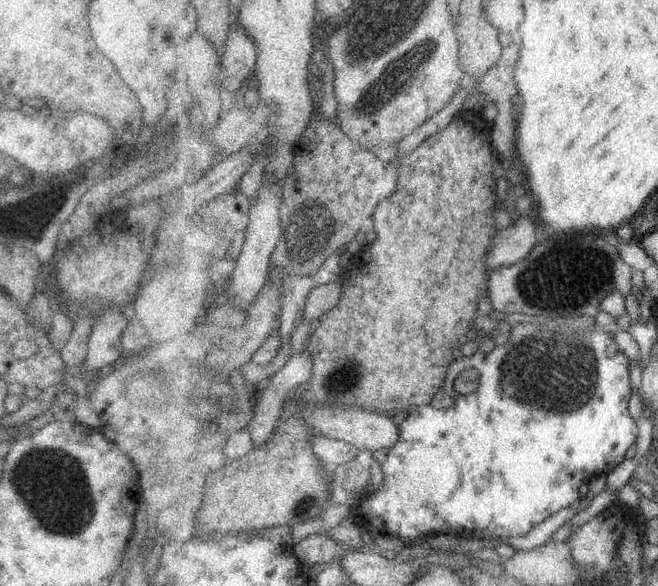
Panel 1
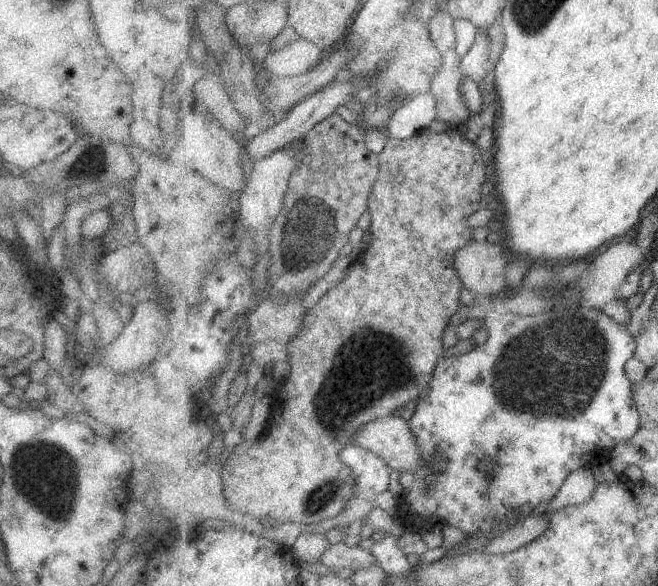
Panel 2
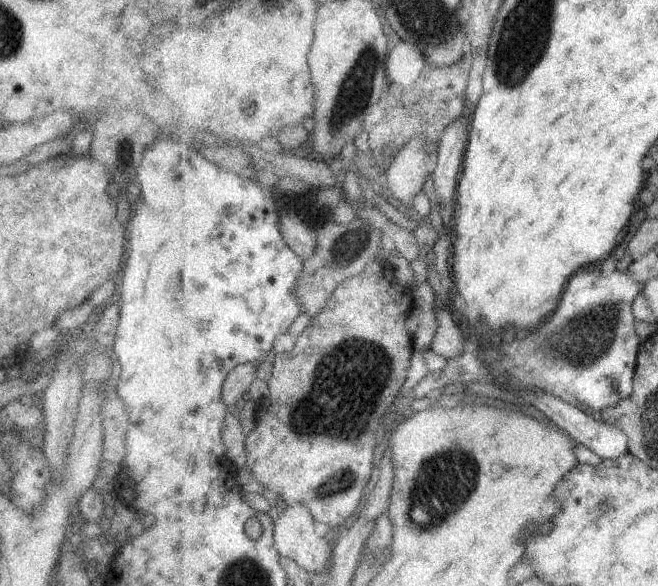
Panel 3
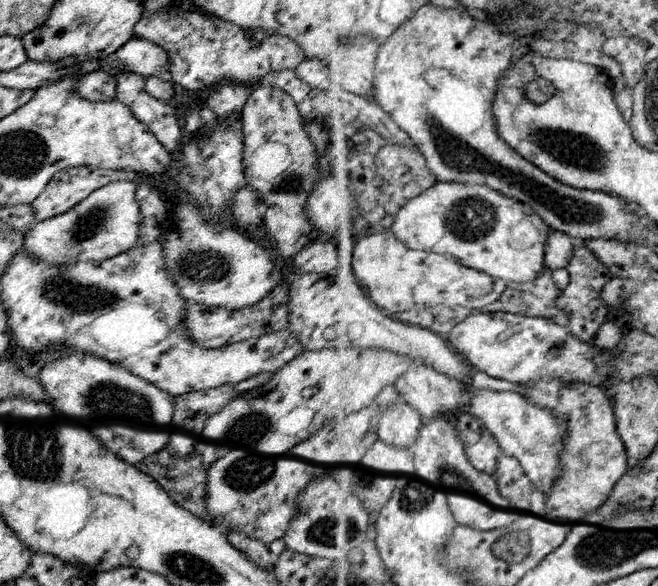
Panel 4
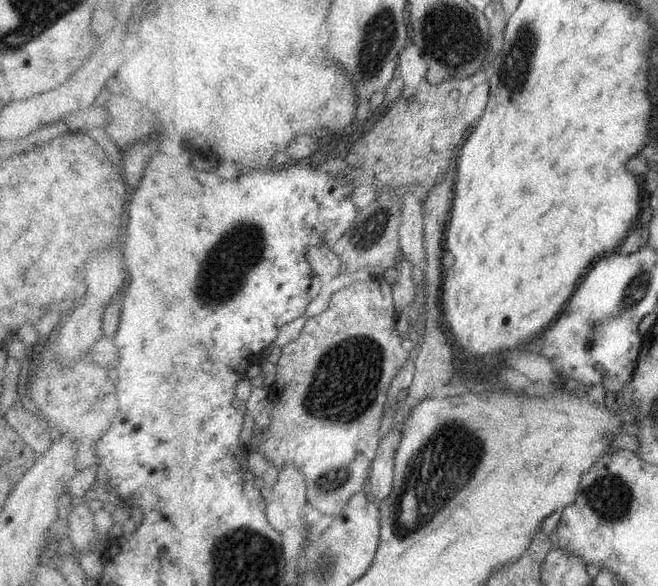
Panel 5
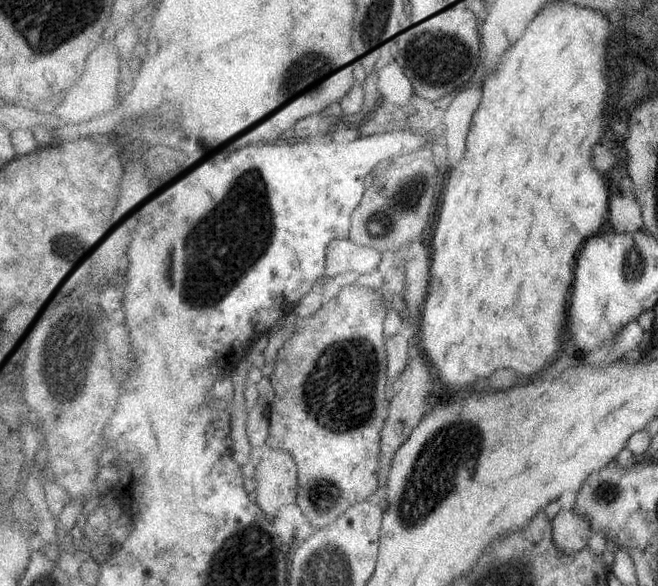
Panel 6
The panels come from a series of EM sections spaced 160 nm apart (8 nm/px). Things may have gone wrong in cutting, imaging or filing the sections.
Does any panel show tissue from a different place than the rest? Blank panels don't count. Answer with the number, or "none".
4

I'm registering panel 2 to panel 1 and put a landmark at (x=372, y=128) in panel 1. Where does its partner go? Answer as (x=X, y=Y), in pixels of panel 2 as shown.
(x=372, y=126)

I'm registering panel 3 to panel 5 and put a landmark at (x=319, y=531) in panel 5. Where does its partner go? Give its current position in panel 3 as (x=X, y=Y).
(x=321, y=542)

